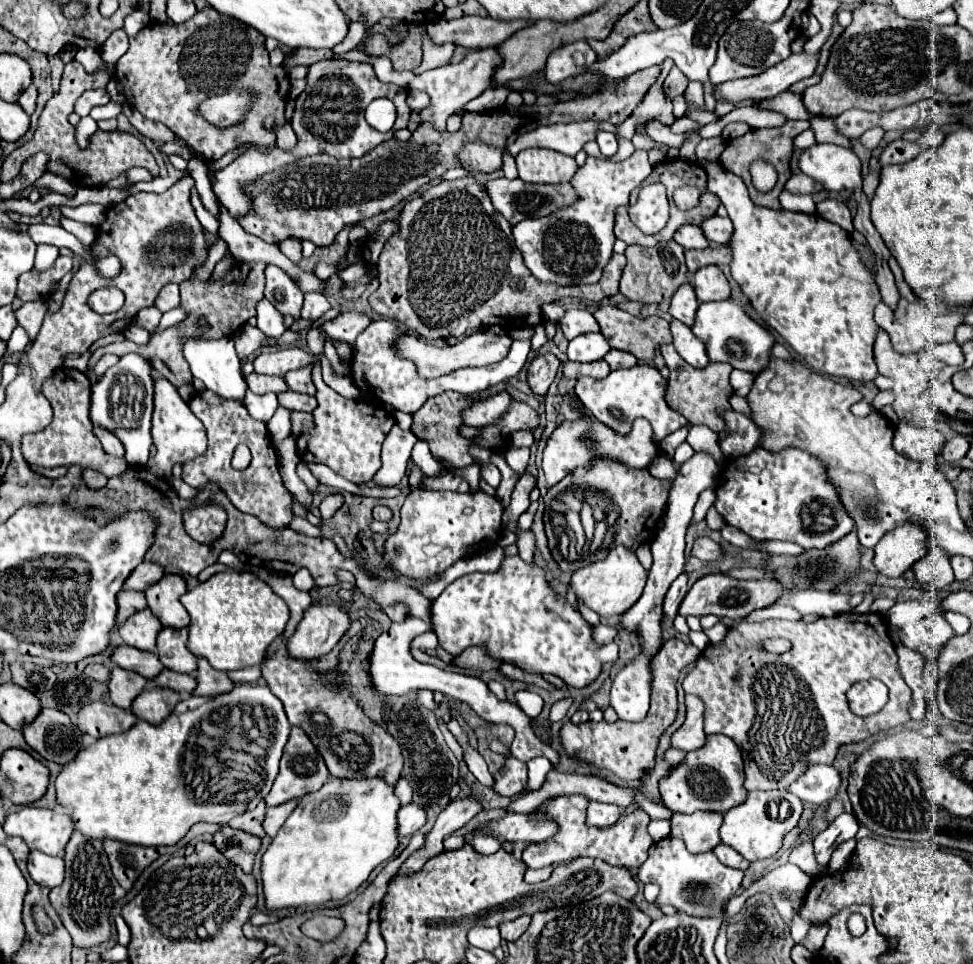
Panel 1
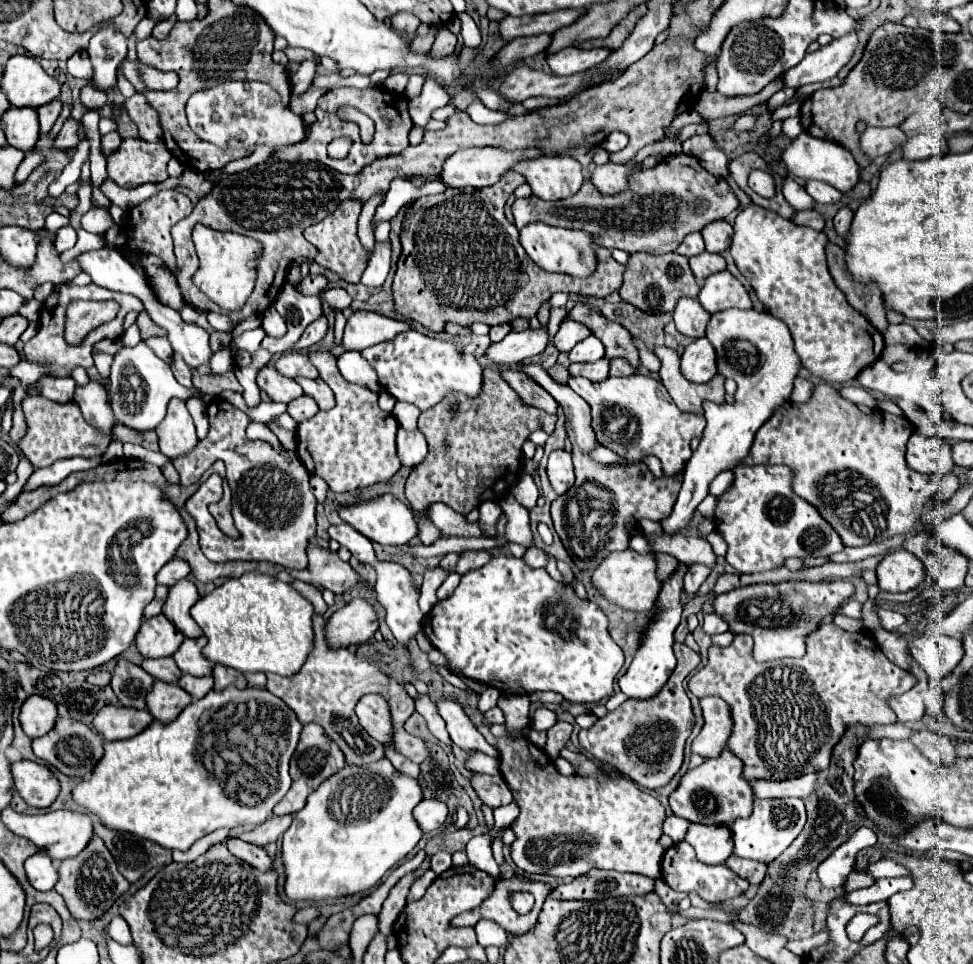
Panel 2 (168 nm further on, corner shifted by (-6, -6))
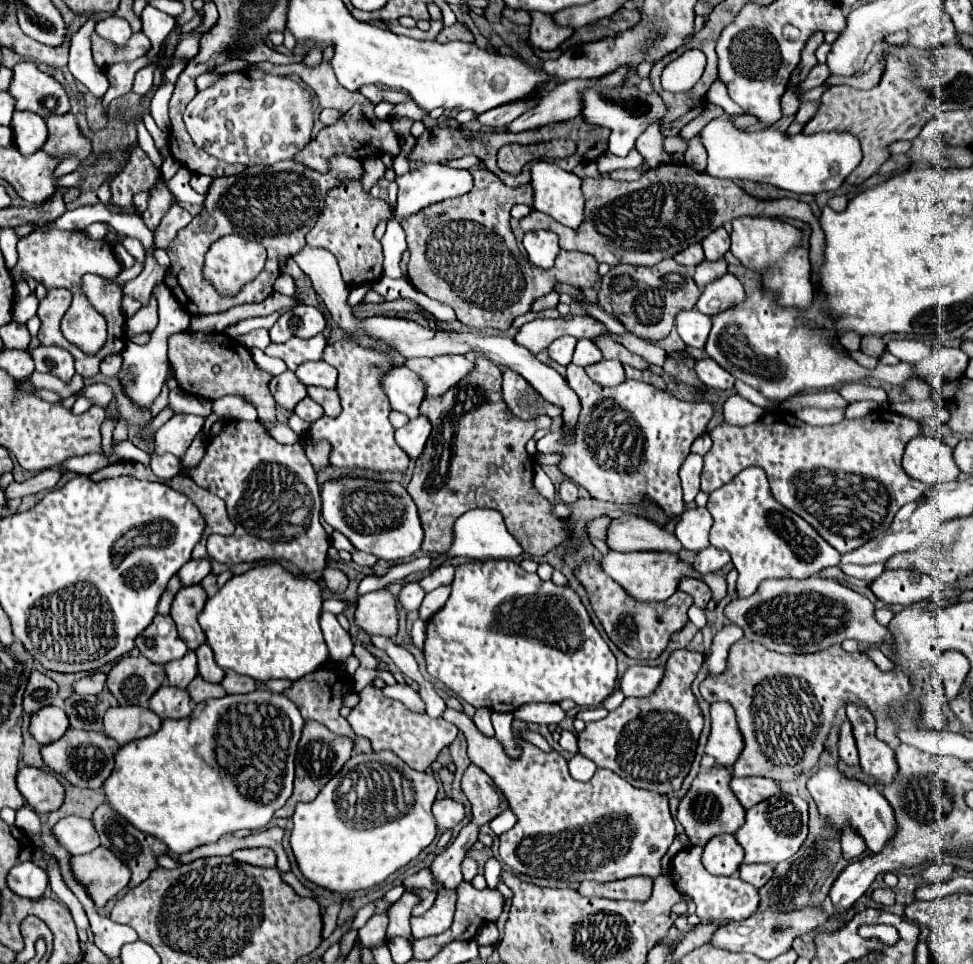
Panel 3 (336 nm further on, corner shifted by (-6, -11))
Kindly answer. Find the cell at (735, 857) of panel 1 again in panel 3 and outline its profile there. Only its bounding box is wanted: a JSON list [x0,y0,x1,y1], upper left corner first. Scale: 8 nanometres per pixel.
[739,864,773,888]

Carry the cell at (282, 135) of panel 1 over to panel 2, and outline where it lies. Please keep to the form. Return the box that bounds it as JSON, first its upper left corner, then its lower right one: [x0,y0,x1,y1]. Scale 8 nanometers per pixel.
[187,81,305,149]

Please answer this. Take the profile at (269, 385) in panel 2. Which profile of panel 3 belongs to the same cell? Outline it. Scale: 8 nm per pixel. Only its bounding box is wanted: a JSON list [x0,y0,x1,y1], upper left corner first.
[269,372,307,410]

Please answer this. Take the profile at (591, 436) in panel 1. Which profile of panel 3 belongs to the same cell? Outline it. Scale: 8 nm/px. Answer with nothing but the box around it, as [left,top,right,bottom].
[559,480,577,504]

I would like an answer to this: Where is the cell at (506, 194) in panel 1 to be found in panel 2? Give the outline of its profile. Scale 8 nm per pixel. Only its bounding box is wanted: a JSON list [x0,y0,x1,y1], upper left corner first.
[511,153,739,255]

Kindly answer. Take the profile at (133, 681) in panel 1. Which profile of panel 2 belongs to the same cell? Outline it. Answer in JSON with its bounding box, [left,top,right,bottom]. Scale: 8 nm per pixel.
[111,661,155,709]

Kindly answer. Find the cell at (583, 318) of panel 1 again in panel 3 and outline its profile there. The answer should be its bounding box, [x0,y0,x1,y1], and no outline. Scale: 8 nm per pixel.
[547,336,577,366]

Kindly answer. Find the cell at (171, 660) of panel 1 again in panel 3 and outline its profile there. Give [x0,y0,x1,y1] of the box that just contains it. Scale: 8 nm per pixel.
[195,644,225,682]

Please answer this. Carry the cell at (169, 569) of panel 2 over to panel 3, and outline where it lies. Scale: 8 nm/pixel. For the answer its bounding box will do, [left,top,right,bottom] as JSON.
[177,558,211,586]

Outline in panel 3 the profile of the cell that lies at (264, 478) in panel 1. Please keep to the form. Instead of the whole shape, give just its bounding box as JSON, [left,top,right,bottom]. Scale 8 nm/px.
[181,422,331,574]

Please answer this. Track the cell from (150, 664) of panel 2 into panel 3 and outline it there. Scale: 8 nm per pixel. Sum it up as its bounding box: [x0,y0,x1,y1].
[165,650,197,688]

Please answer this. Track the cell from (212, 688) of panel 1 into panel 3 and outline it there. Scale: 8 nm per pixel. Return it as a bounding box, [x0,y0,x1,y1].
[221,672,257,694]

